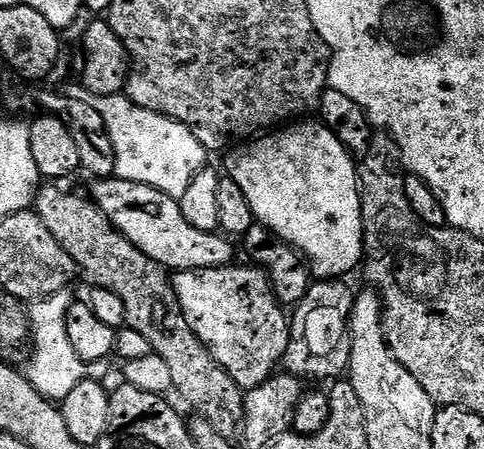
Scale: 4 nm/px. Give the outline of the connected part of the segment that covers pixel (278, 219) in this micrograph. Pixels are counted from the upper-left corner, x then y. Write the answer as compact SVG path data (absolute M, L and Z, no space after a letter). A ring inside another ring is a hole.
M295 123L290 127L279 127L274 131L268 132L266 135L260 135L254 139L248 140L246 143L239 143L234 146L226 154L227 169L226 176L233 179L233 183L237 183L237 187L241 187L241 191L245 191L245 199L249 199L249 207L253 207L253 215L256 222L263 225L267 229L272 229L282 241L288 241L292 247L299 250L304 258L311 266L312 274L319 279L343 279L351 273L355 268L360 268L363 256L363 212L361 211L361 199L359 194L361 186L359 184L359 175L357 172L356 162L348 153L345 146L337 139L337 135L333 135L333 131L329 131L327 126L322 123L314 123L315 125L303 125L307 123Z

